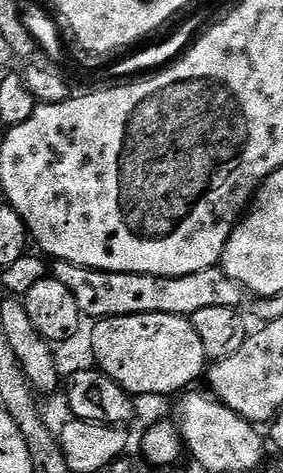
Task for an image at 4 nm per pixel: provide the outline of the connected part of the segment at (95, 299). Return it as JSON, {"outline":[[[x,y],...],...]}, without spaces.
{"outline":[[[54,261],[52,275],[76,299],[76,307],[82,315],[97,319],[118,316],[134,316],[141,313],[163,313],[189,318],[203,307],[241,306],[244,290],[221,267],[196,271],[196,275],[183,277],[153,277],[143,273],[109,273],[103,269],[89,269],[67,261]]]}

